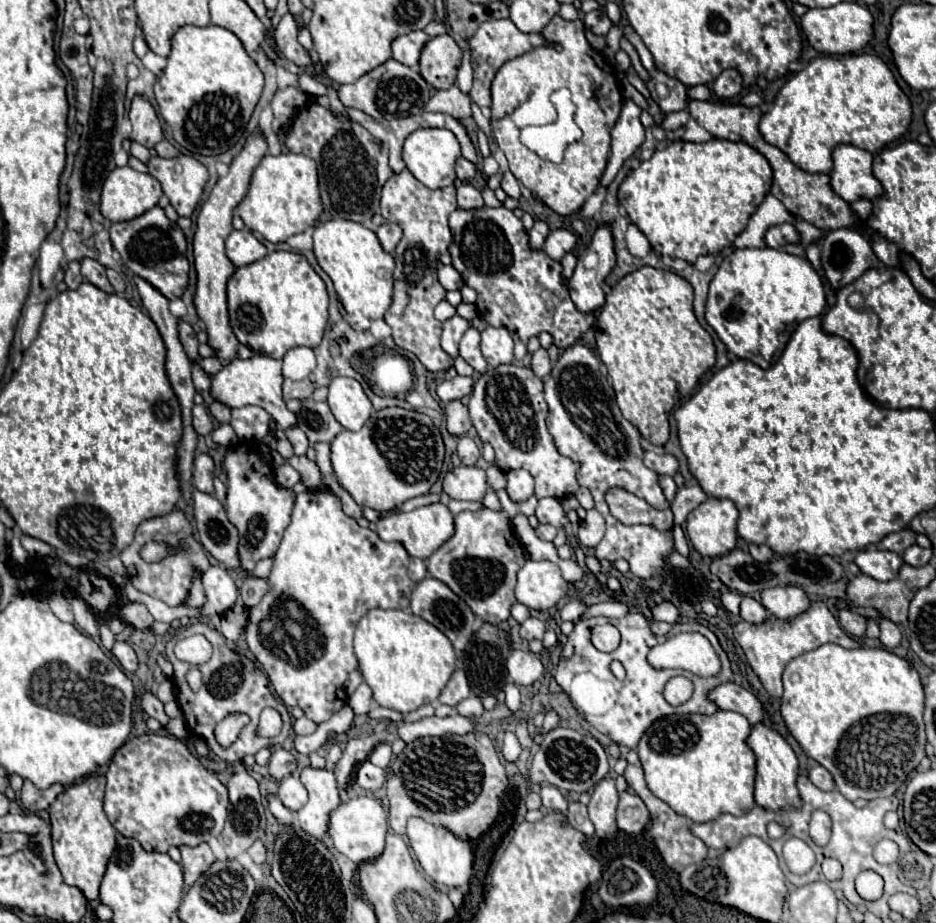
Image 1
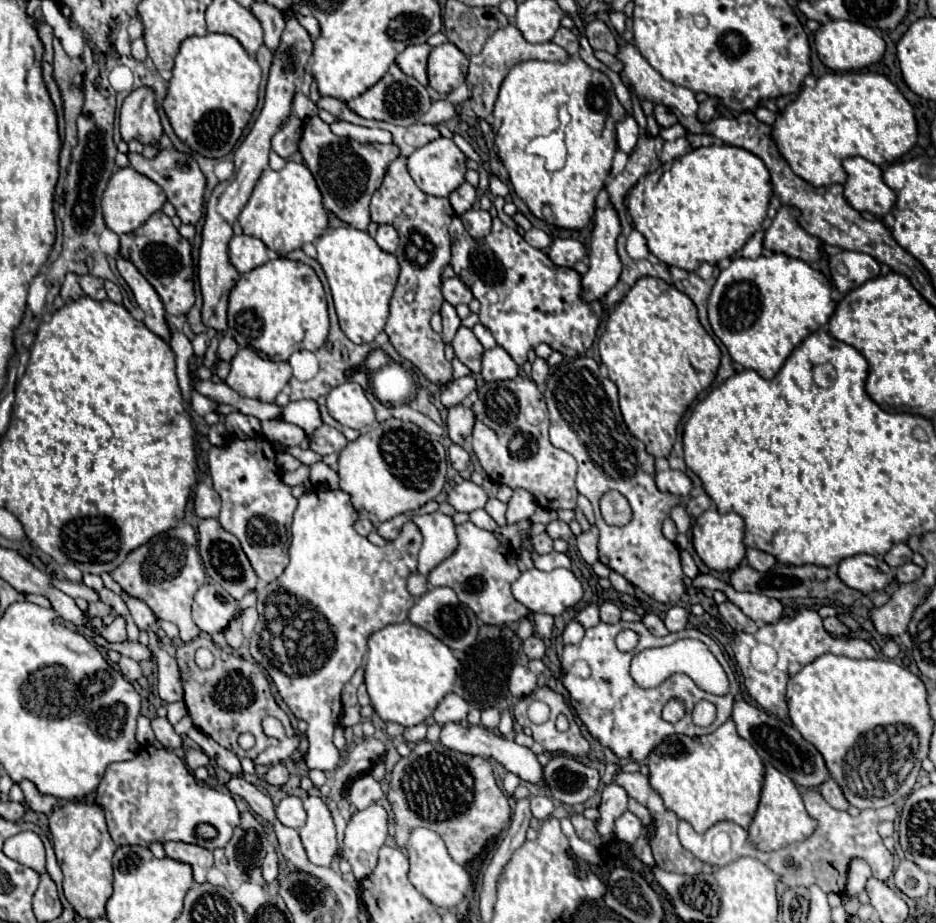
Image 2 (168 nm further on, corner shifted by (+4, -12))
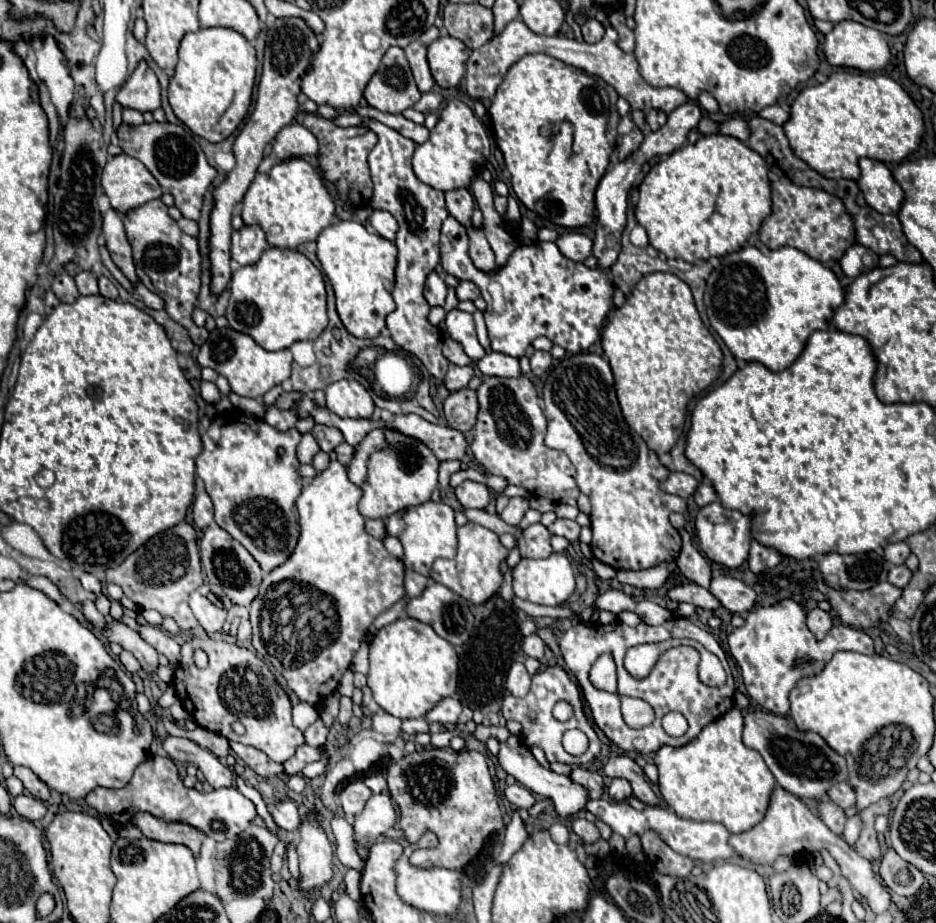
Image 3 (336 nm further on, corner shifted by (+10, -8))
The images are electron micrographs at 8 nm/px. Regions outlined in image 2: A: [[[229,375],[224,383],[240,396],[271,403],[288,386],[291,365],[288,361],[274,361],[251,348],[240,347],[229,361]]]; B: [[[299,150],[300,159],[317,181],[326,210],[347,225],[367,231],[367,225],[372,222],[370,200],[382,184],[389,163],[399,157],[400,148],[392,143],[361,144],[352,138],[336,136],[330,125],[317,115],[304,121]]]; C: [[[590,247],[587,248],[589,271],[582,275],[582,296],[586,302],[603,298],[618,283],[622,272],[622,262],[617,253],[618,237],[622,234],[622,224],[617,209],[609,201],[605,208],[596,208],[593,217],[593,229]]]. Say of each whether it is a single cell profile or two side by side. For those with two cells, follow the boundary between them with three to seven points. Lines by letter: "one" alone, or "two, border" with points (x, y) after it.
A: one
B: one
C: one

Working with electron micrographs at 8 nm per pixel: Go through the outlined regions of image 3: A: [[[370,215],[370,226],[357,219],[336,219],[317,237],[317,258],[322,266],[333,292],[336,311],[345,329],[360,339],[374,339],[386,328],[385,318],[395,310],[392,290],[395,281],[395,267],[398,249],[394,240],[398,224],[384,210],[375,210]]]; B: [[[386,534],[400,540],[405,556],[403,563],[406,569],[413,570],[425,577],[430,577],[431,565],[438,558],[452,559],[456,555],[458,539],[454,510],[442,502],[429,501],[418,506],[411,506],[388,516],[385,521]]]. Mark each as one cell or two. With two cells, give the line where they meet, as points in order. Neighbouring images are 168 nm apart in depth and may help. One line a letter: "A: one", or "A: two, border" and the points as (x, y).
A: two, border (368, 227), (381, 235), (393, 242)
B: one

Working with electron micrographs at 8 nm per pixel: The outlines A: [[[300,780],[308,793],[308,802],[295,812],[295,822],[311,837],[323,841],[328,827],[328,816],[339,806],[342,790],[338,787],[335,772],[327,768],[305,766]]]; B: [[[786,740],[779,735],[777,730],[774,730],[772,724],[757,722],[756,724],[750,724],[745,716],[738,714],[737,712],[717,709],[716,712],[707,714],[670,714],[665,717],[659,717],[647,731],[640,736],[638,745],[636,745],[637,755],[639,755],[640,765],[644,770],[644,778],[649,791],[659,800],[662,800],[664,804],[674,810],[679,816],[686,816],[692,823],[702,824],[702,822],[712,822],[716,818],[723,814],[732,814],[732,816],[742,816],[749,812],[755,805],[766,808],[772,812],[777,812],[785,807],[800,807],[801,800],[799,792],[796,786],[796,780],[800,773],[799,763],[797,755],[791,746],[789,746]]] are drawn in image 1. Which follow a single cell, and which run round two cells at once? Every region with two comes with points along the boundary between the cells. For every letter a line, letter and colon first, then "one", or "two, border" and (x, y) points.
A: one
B: two, border (752, 725), (745, 738), (745, 742), (755, 758), (753, 798), (756, 804)

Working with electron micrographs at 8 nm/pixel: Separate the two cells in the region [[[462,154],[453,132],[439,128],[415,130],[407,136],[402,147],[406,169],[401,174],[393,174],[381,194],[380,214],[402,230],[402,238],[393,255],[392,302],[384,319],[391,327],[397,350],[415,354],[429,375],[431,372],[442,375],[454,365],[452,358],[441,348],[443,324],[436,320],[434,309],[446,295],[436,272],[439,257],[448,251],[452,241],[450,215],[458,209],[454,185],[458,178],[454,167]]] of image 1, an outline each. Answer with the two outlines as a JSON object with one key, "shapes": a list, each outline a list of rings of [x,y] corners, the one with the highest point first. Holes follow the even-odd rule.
{"shapes":[[[[421,128],[411,132],[402,147],[402,160],[406,170],[411,172],[421,184],[432,189],[446,188],[458,181],[454,167],[457,158],[462,154],[455,134],[439,128]]],[[[406,169],[401,174],[393,174],[382,188],[380,214],[387,221],[398,224],[402,230],[402,238],[393,255],[392,302],[384,319],[391,327],[397,350],[415,354],[429,375],[431,372],[442,375],[454,365],[452,358],[441,348],[443,324],[436,320],[434,309],[446,295],[436,272],[440,264],[439,257],[451,245],[450,215],[457,209],[455,185],[427,188]]]]}

